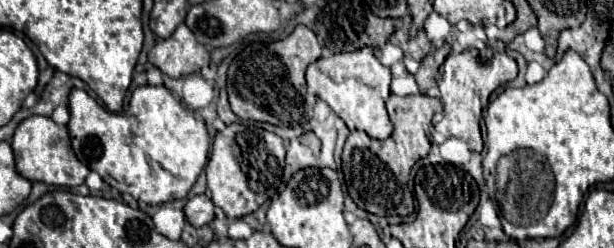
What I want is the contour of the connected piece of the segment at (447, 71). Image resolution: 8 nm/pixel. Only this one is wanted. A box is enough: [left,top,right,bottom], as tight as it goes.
[434,49,517,153]

